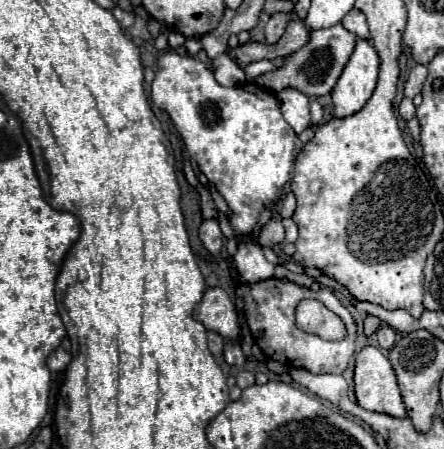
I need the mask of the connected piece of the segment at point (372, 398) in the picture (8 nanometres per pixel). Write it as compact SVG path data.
M363 347L355 359L355 397L367 411L403 419L405 407L389 359L377 347Z

